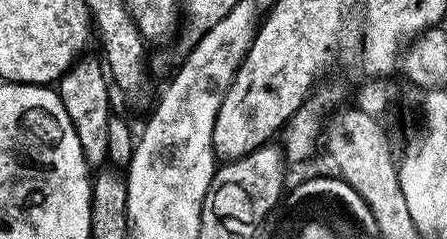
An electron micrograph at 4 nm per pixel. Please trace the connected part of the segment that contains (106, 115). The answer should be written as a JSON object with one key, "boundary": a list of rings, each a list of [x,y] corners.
{"boundary":[[[89,55],[81,56],[60,76],[58,92],[62,99],[62,107],[66,107],[66,115],[70,115],[70,123],[74,123],[74,135],[78,135],[78,143],[82,143],[84,158],[89,166],[100,167],[108,161],[108,144],[106,143],[106,127],[114,116],[110,90],[110,78],[105,66]]]}

